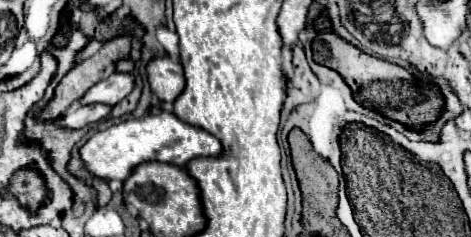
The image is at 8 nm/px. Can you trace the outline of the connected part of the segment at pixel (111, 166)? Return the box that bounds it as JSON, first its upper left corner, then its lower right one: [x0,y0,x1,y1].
[80,111,222,181]

